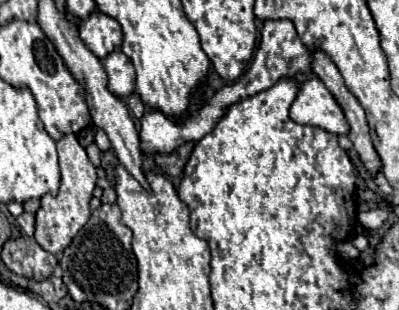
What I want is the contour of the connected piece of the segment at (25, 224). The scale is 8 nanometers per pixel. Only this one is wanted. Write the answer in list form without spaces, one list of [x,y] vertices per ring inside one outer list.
[[[22,212],[18,218],[16,218],[20,230],[24,236],[32,236],[34,234],[34,214],[30,212]]]

